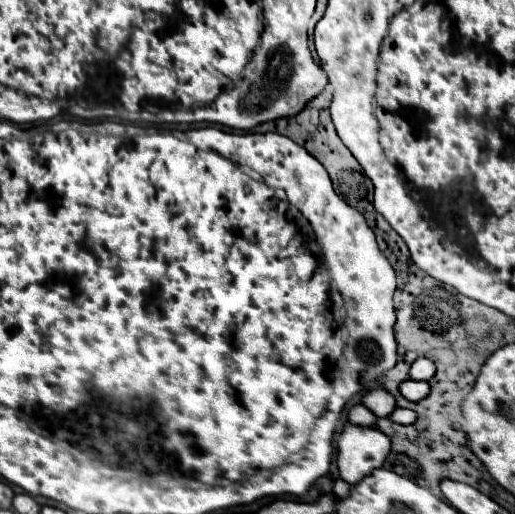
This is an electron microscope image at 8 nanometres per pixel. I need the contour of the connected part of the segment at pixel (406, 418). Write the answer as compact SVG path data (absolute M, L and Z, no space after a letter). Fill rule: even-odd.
M396 408L392 414L390 414L390 418L396 422L396 424L412 424L412 422L416 422L416 412L414 410L406 410L406 408Z

